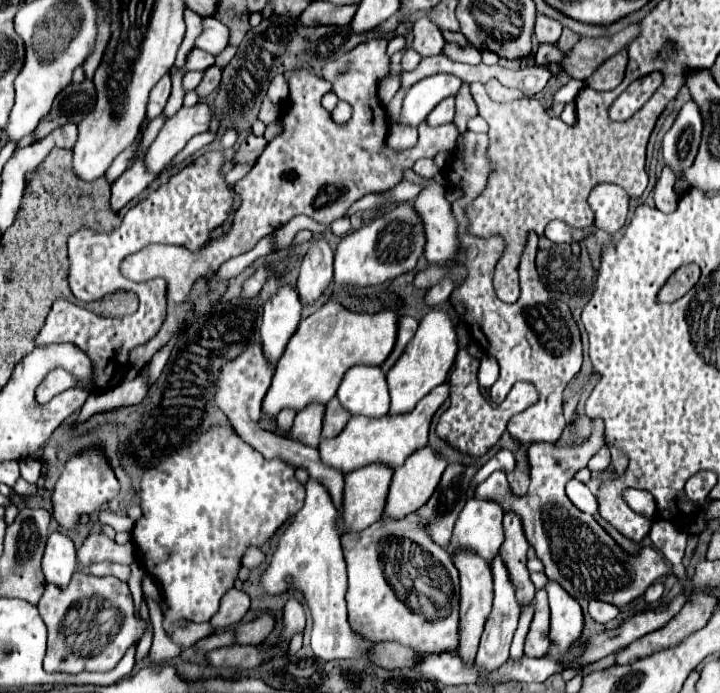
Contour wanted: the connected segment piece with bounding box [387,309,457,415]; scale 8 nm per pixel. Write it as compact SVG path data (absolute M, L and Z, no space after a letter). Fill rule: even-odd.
M429 311L415 333L415 337L405 347L399 361L391 367L387 373L389 383L389 395L391 395L391 407L389 415L403 415L407 411L413 411L417 401L421 401L431 389L445 383L447 373L455 361L457 355L457 339L455 339L455 323L445 311Z

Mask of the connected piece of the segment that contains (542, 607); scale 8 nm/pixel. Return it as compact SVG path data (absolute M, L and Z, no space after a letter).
M539 589L535 595L535 617L531 621L531 629L525 641L525 655L527 657L543 657L549 649L549 605L545 589Z

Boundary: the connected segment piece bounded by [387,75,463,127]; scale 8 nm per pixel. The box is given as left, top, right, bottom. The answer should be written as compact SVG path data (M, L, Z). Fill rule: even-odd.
M431 75L427 79L421 79L407 91L399 119L393 119L387 113L387 123L419 127L419 123L425 121L425 117L435 109L437 103L441 103L449 95L457 95L461 83L463 81L455 75Z

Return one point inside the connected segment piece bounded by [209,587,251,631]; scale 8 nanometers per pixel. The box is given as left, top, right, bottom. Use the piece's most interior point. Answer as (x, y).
(235, 603)

